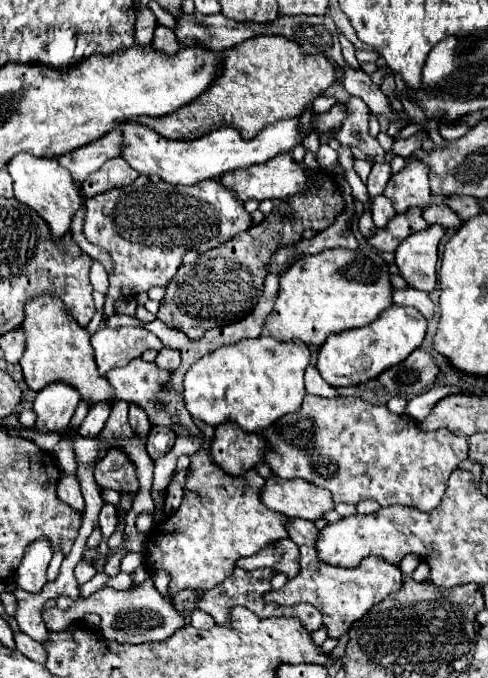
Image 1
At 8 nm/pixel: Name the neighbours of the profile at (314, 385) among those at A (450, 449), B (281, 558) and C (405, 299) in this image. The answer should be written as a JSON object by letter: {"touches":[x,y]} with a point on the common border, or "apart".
{"A":{"touches":[321,395]},"B":"apart","C":"apart"}

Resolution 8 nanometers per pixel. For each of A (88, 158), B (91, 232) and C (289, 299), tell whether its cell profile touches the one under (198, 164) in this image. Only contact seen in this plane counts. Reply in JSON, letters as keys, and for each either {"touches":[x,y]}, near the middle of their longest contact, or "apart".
{"A":{"touches":[121,138]},"B":{"touches":[187,186]},"C":"apart"}

